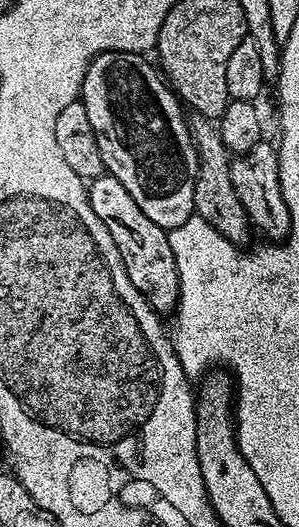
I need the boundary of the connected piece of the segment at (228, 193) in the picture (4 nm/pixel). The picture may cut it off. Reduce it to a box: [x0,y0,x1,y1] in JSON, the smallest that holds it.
[187,112,253,247]

